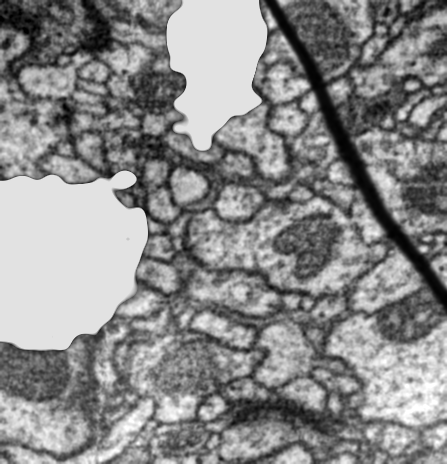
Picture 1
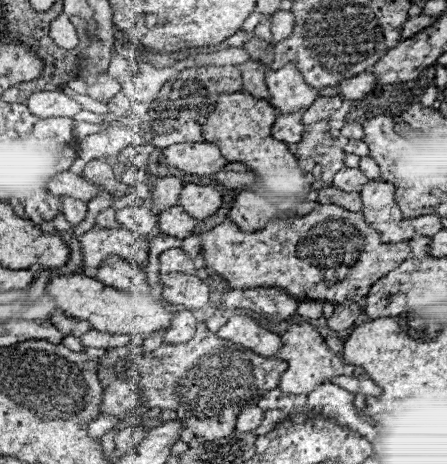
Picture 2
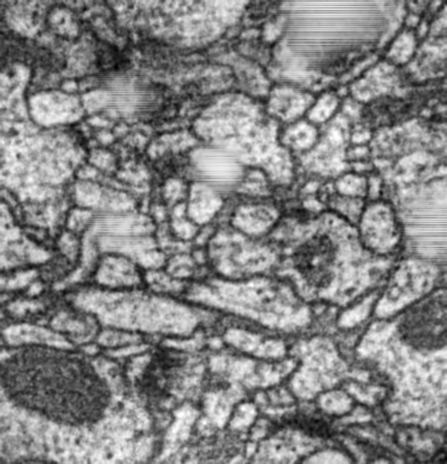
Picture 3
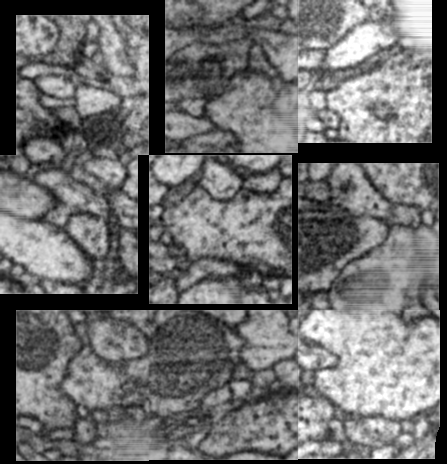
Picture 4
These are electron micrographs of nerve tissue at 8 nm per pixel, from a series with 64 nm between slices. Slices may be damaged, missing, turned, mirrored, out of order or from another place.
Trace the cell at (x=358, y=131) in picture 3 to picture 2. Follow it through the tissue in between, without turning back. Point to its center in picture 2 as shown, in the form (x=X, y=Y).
(x=354, y=131)

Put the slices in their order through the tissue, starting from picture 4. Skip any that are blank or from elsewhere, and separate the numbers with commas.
4, 2, 1, 3

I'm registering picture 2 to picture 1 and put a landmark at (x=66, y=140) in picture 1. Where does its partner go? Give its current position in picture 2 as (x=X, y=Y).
(x=81, y=162)

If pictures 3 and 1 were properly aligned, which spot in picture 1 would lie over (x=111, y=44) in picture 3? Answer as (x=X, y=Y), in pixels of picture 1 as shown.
(x=110, y=21)

